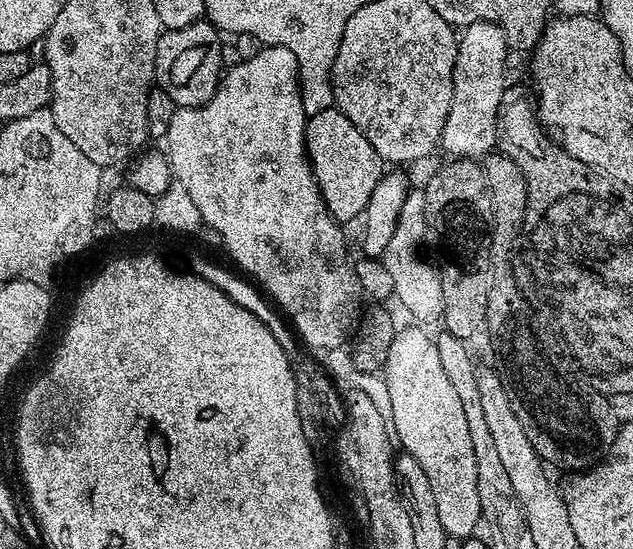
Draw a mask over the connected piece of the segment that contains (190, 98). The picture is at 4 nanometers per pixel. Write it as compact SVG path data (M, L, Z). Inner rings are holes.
M207 20L177 30L165 29L156 49L155 81L159 89L164 90L166 96L176 102L177 107L205 106L214 96L222 77L221 45L221 31Z

